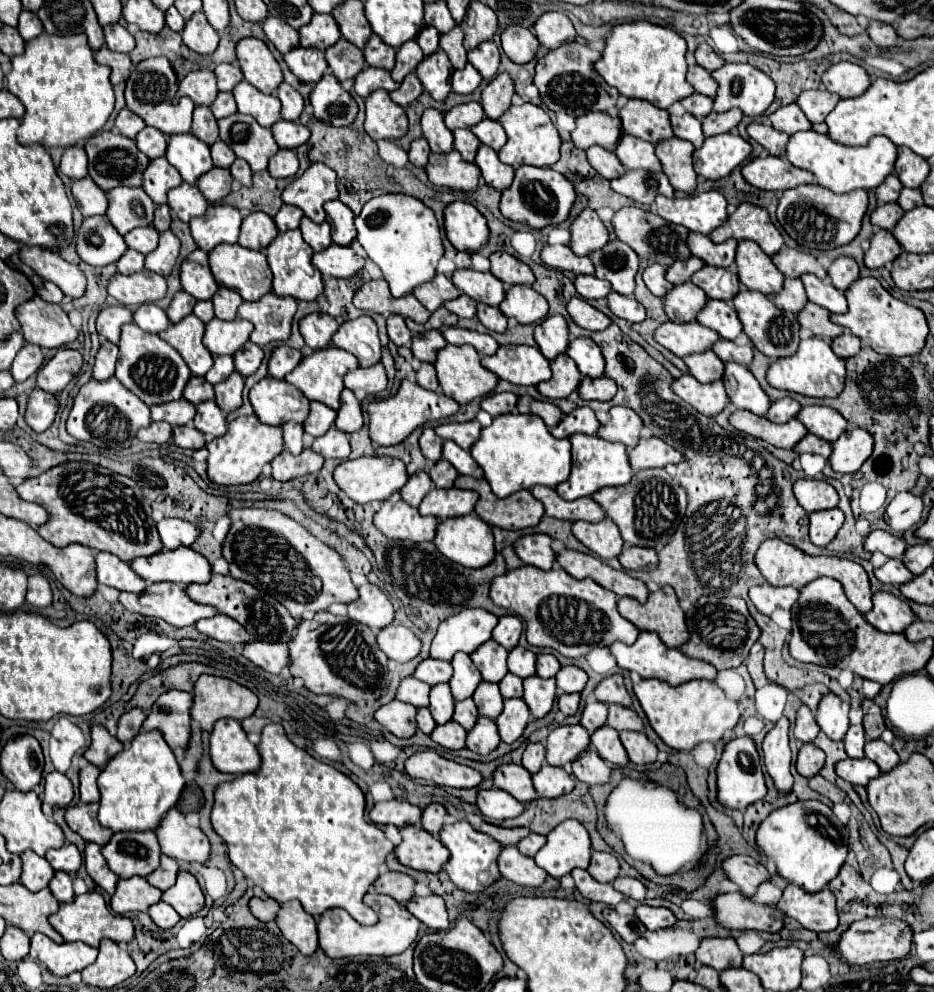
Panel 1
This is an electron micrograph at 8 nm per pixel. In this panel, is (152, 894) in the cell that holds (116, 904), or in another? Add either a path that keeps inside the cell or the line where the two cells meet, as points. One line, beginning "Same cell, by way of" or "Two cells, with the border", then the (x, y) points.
Same cell, by way of (134, 902)

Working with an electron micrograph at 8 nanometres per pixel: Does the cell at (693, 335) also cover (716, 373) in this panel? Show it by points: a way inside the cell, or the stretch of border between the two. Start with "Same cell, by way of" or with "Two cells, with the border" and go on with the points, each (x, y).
Two cells, with the border (682, 358), (686, 357), (687, 355), (692, 355), (693, 353), (703, 353), (703, 351), (711, 349)

